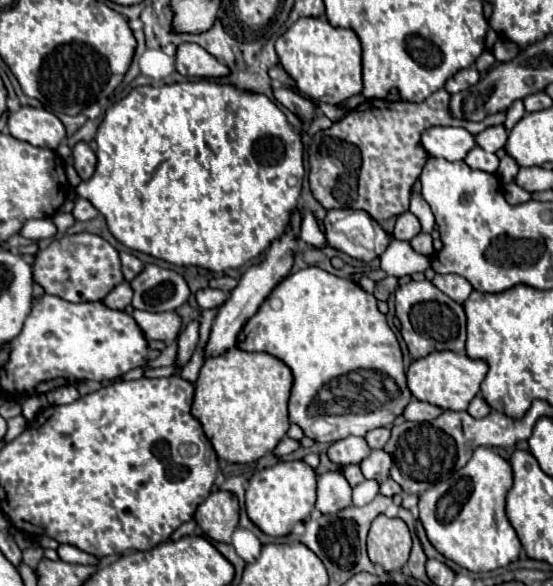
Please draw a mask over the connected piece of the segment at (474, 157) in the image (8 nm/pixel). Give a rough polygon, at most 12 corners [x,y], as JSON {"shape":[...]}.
{"shape":[[475,146],[467,156],[467,166],[495,174],[499,158]]}

